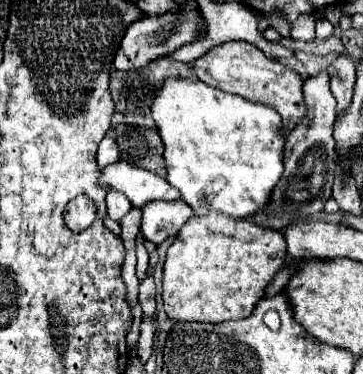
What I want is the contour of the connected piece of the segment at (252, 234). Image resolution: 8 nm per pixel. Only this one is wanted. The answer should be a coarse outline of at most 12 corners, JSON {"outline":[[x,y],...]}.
{"outline":[[221,213],[171,243],[173,321],[251,315],[285,235]]}

